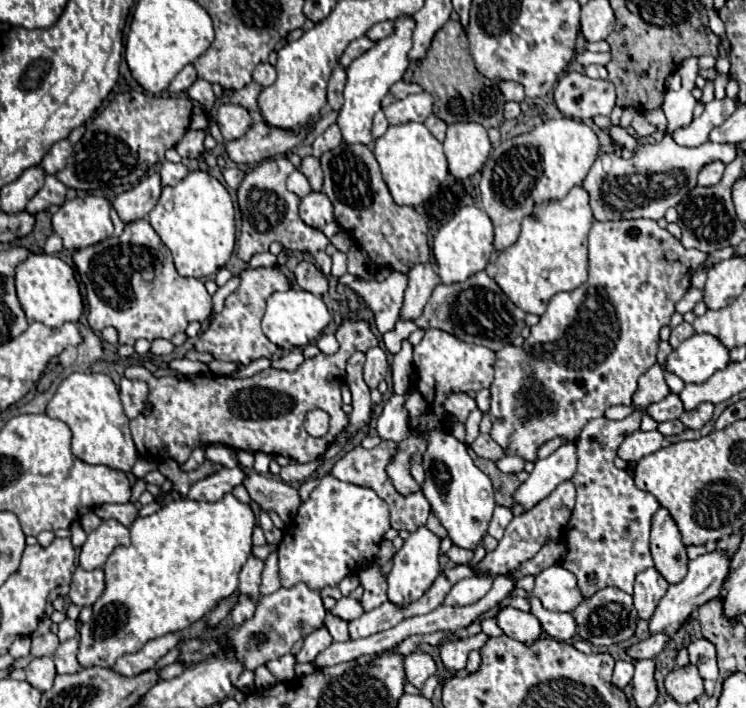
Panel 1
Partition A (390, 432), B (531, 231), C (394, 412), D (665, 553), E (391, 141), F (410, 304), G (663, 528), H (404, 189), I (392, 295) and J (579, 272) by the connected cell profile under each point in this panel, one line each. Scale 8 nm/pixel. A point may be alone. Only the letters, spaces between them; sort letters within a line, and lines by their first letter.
A C
B J
D G
E H
F
I

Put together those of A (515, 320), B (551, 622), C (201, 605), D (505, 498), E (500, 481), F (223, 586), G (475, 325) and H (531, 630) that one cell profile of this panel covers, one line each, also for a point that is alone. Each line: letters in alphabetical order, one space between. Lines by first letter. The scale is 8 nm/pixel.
A G
B
C F
D E
H

